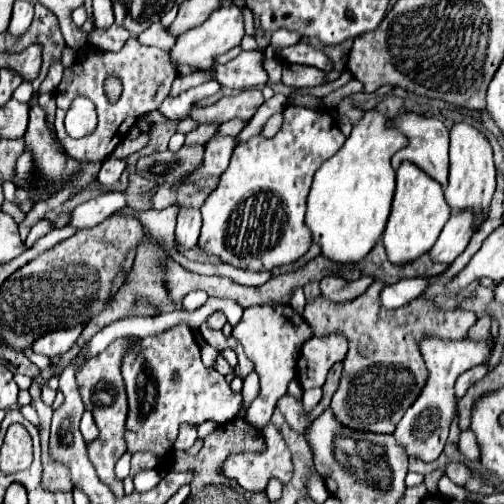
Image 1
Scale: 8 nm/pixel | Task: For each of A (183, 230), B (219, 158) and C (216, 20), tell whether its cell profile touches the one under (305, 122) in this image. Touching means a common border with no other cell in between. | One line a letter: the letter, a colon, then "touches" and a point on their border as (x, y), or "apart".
A: touches (201, 226)
B: touches (230, 160)
C: apart

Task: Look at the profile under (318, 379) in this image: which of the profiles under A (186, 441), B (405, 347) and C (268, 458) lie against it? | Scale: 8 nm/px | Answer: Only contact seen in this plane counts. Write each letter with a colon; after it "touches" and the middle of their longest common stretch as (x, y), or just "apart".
A: apart
B: touches (343, 334)
C: apart

